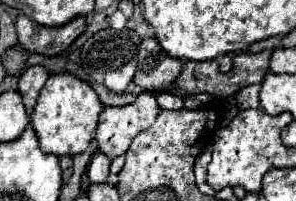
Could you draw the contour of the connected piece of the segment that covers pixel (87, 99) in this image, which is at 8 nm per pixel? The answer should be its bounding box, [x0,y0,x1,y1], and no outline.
[32,74,104,158]

